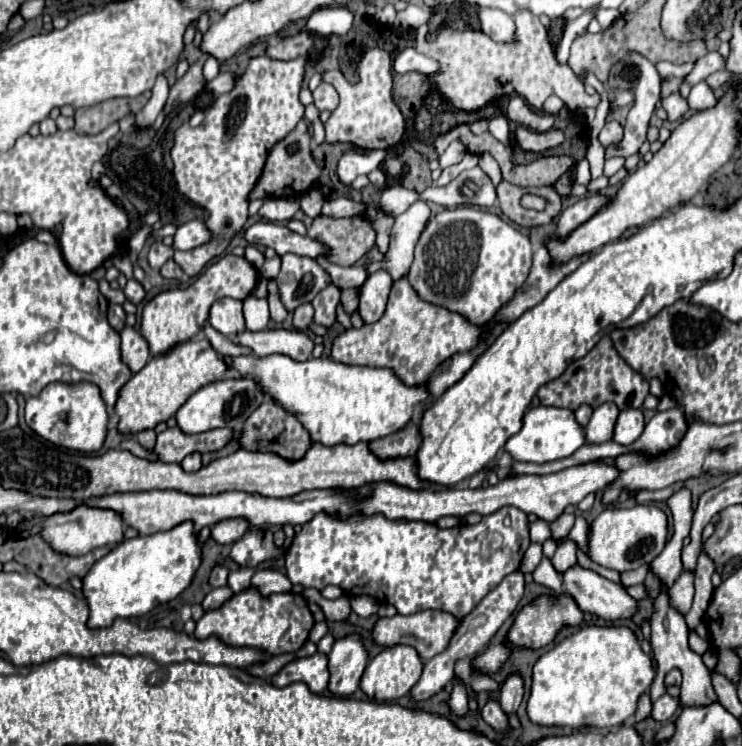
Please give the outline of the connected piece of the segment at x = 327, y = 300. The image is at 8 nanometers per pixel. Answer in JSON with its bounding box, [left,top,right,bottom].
[312,284,340,326]

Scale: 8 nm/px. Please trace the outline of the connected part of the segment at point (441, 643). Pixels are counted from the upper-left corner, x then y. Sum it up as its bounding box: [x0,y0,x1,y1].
[374,610,460,660]

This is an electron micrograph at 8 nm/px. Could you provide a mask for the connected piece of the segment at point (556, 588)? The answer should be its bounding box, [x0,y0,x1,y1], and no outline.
[532,558,564,596]

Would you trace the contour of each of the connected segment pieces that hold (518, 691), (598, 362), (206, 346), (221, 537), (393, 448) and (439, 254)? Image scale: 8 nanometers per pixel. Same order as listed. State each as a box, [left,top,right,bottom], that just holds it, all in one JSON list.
[[500,672,524,714],[538,336,650,410],[116,338,230,432],[212,520,250,544],[370,422,422,458],[408,206,532,324]]

